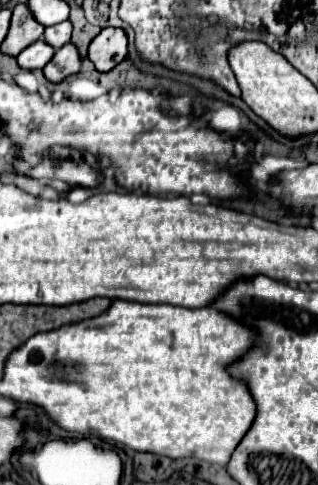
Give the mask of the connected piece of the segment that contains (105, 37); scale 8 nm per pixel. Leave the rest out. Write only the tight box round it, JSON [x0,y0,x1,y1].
[88,27,128,73]

